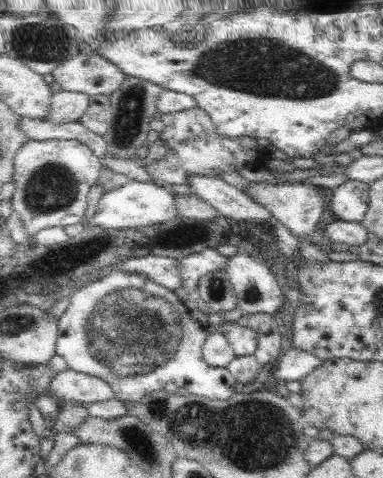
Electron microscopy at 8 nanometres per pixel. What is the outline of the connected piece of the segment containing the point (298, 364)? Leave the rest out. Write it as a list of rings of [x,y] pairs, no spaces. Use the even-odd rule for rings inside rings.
[[[291,347],[279,356],[272,373],[279,383],[298,381],[303,376],[307,376],[309,372],[313,372],[323,361],[309,351]]]

